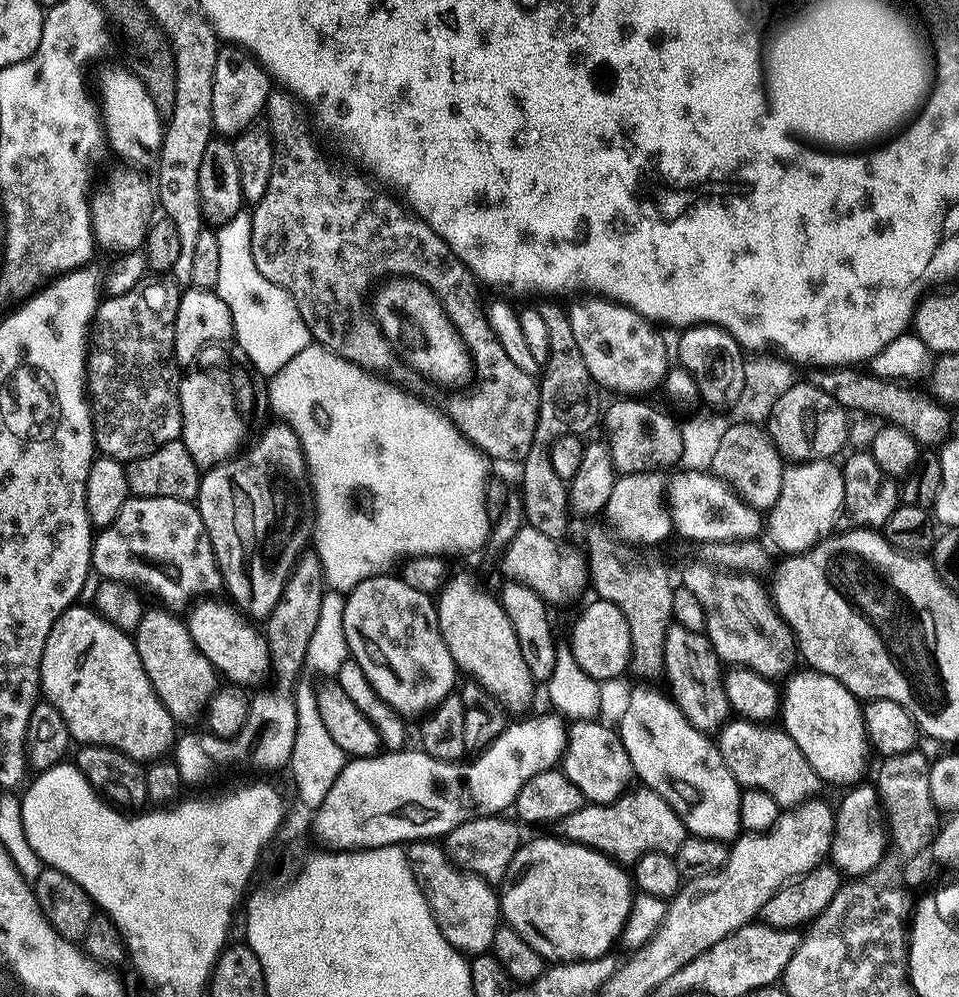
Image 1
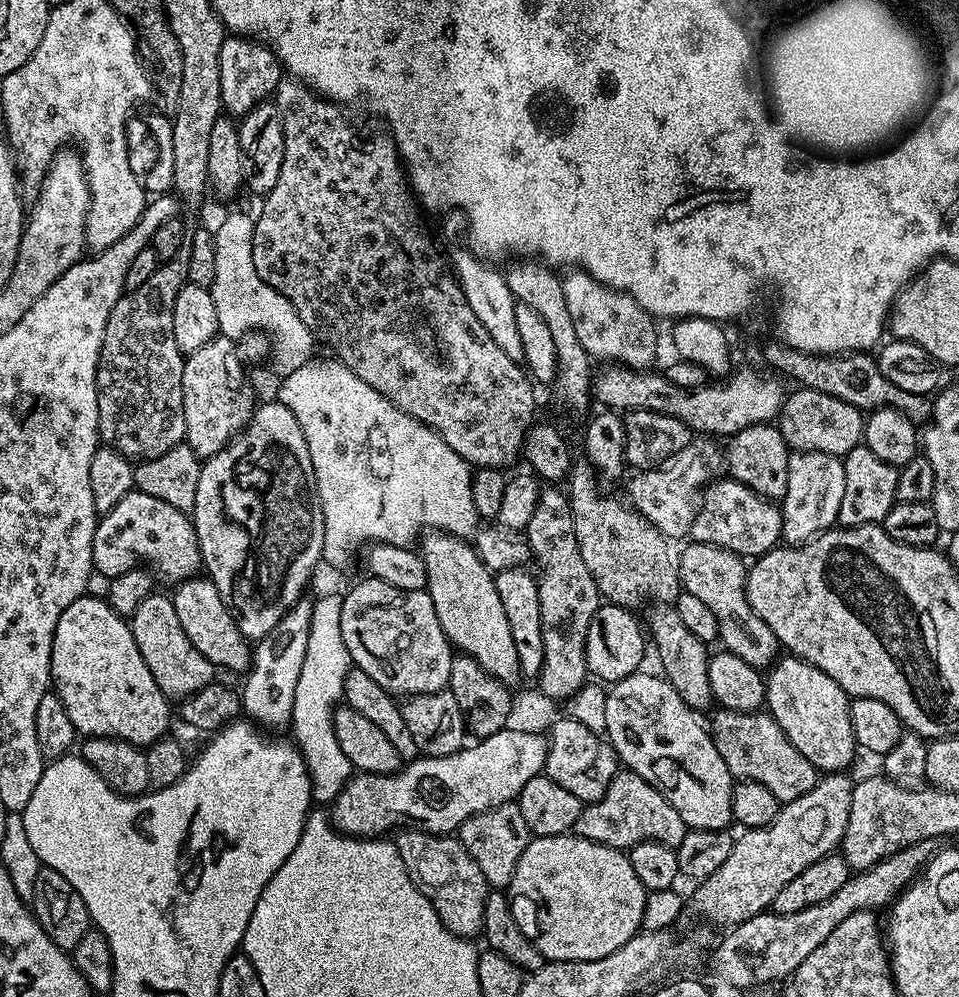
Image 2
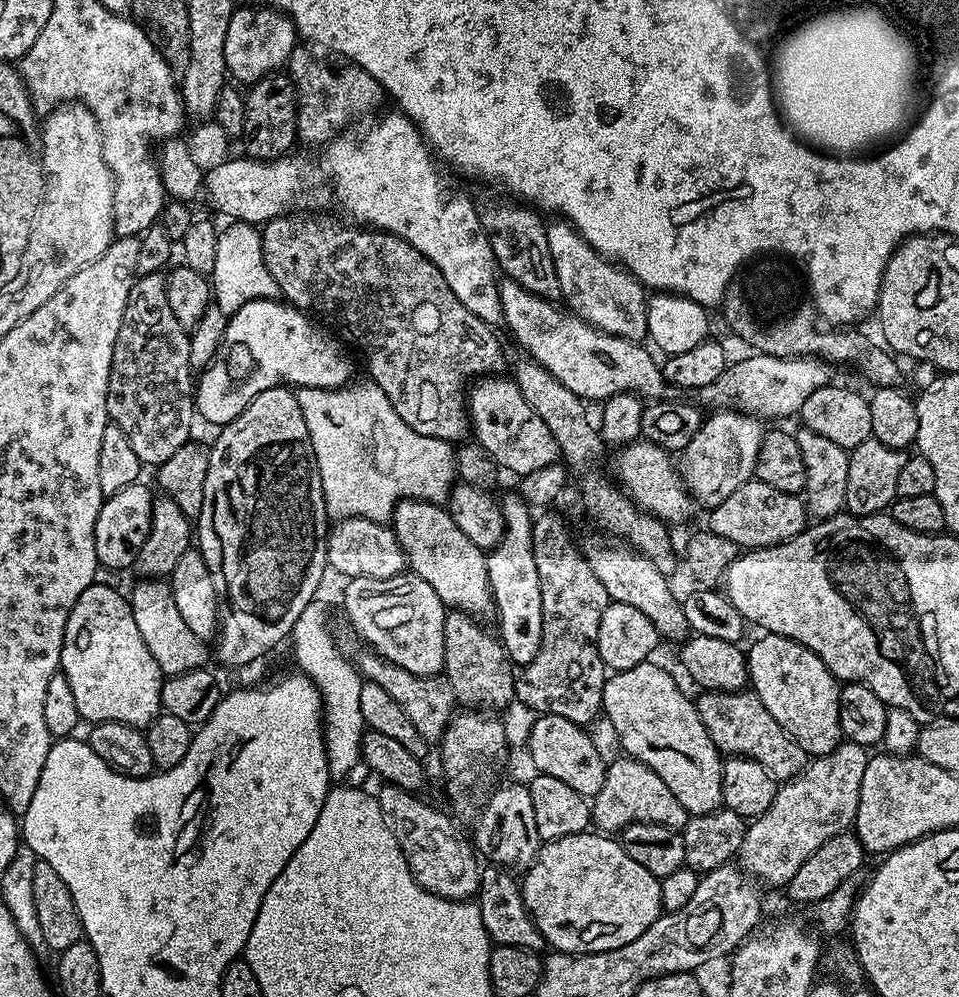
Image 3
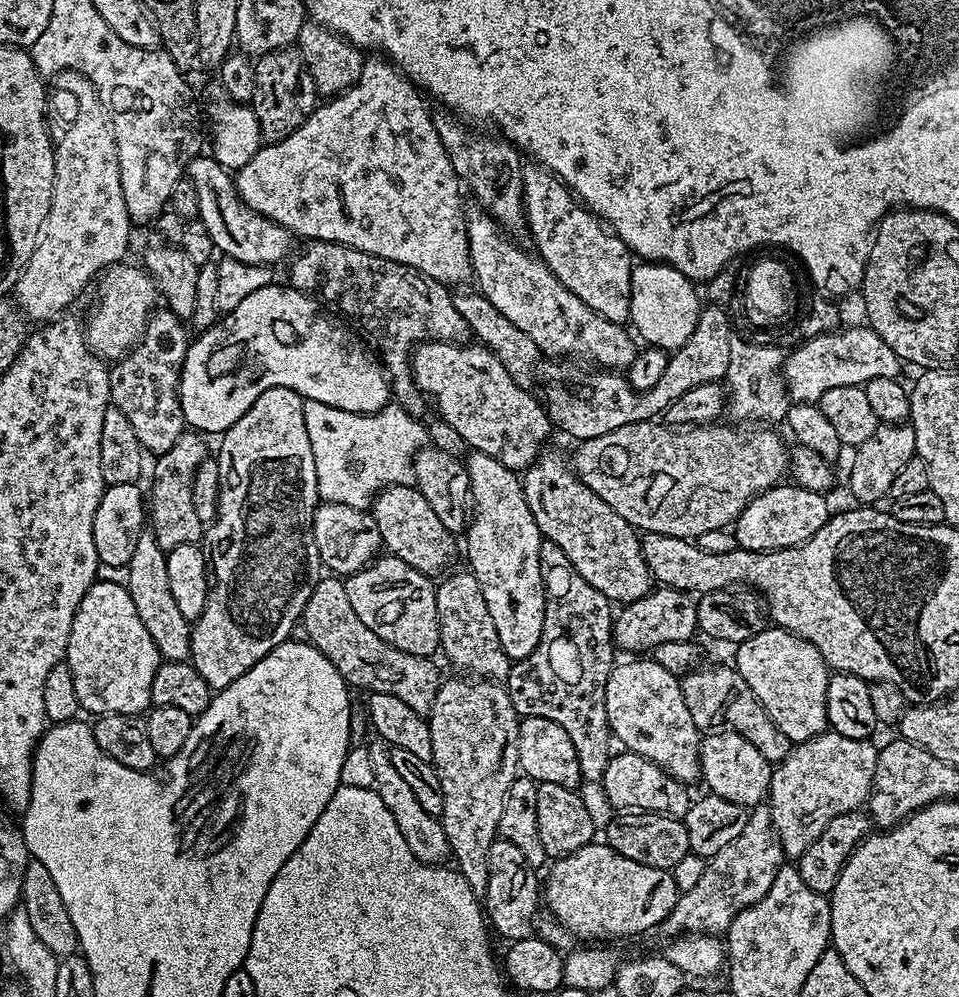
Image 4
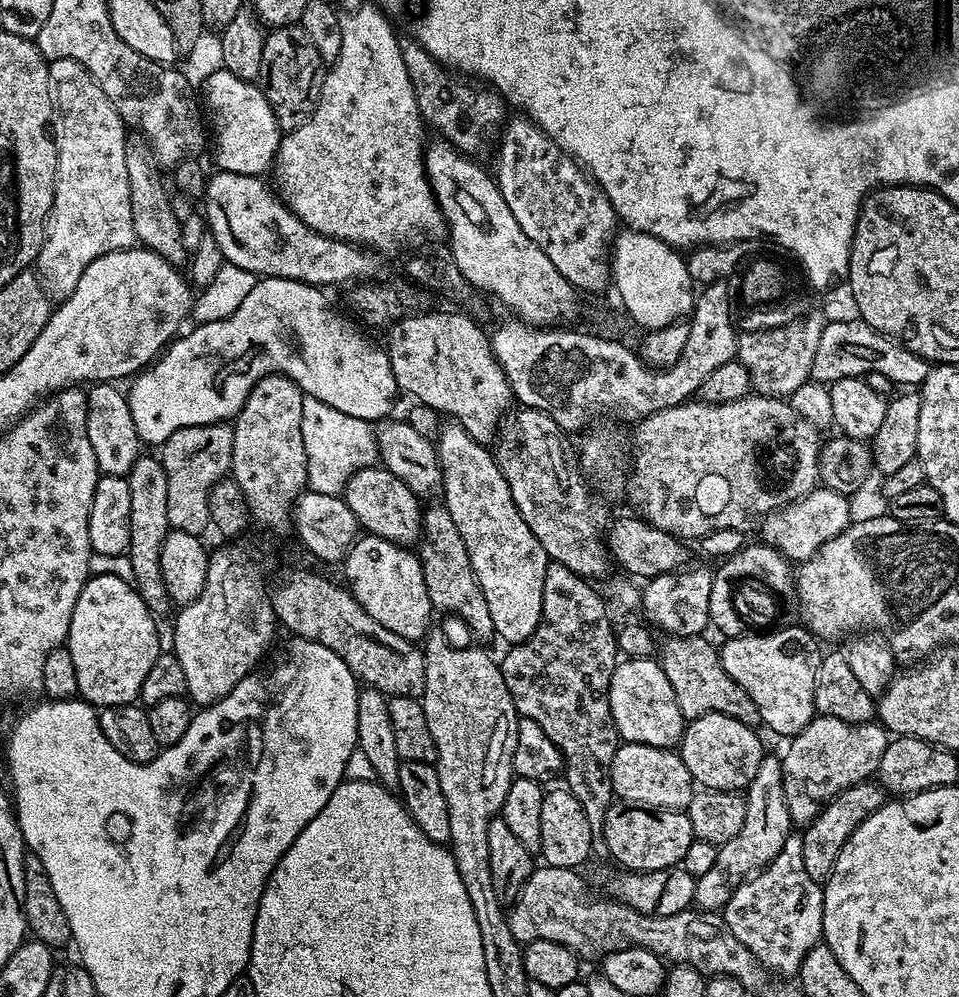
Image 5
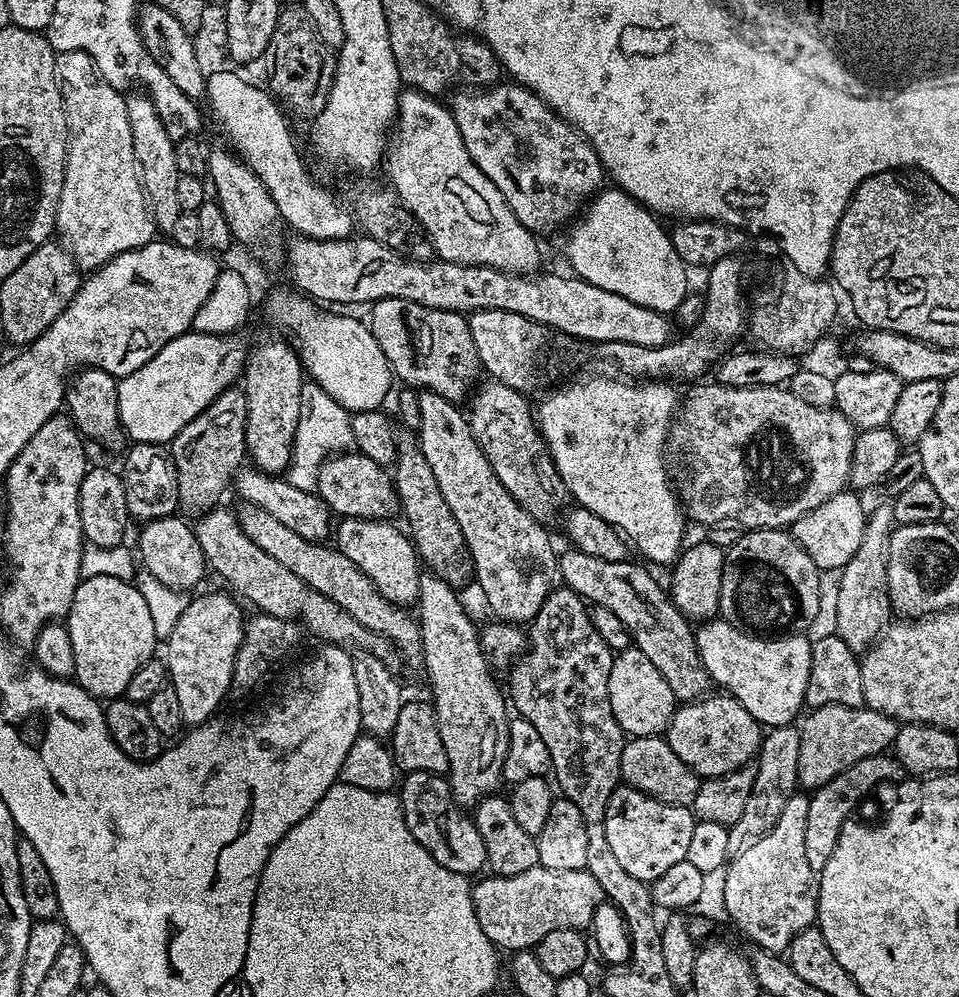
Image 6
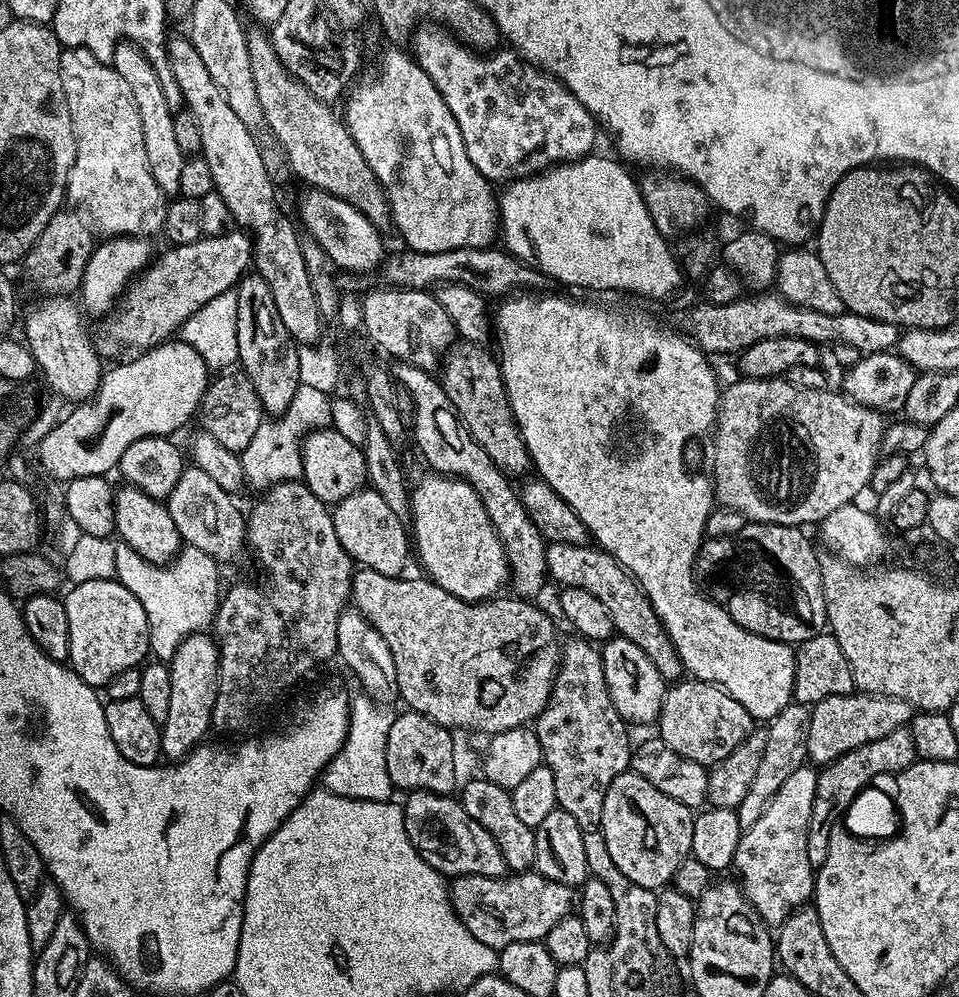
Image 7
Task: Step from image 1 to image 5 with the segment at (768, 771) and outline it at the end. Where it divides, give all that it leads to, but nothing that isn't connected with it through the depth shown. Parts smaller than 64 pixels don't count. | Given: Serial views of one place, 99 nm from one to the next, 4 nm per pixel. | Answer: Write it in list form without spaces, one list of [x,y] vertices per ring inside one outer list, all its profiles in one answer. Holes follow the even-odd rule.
[[[707,635],[698,636],[668,636],[665,644],[658,648],[658,662],[670,681],[674,690],[674,698],[678,698],[678,710],[682,710],[685,721],[696,720],[702,714],[717,712],[730,718],[738,718],[738,722],[760,724],[758,706],[754,706],[754,698],[726,674],[720,661],[717,645],[707,640]]]

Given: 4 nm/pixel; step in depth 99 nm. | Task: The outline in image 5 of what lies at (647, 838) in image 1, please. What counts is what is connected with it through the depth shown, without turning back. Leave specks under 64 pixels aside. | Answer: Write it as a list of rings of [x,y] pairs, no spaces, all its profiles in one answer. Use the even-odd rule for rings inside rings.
[[[627,742],[621,743],[614,754],[614,762],[610,766],[610,782],[613,797],[617,801],[653,810],[687,809],[694,791],[692,775],[690,770],[686,770],[686,762],[682,762],[679,751]]]

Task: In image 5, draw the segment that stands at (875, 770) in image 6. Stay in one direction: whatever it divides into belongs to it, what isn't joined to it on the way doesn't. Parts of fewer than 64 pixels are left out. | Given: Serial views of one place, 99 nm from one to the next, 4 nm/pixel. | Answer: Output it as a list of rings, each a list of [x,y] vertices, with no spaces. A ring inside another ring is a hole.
[[[866,779],[861,784],[851,784],[825,804],[822,811],[806,825],[802,832],[802,858],[806,865],[806,874],[821,882],[827,880],[850,834],[854,834],[854,830],[858,830],[858,826],[862,826],[862,822],[866,822],[866,818],[874,814],[874,810],[881,808],[885,799],[885,789],[879,783]]]

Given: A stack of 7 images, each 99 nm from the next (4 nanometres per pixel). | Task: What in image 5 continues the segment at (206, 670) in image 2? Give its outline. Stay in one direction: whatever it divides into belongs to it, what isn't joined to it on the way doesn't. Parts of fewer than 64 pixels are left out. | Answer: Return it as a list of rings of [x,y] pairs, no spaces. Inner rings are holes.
[[[141,454],[126,479],[130,486],[130,546],[126,555],[133,566],[132,584],[148,609],[154,614],[161,614],[170,608],[160,565],[162,542],[170,531],[166,518],[166,470],[155,455]]]

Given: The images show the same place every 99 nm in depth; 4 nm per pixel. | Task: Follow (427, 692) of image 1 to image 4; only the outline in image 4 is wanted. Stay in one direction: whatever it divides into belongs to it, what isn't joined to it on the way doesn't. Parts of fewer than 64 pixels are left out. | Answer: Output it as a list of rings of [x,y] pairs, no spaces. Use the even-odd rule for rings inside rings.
[[[391,554],[381,555],[372,560],[364,568],[347,577],[344,580],[346,598],[350,598],[350,606],[382,642],[390,642],[398,650],[406,650],[406,654],[415,656],[426,656],[429,658],[437,655],[440,647],[440,631],[438,630],[438,614],[436,613],[436,590],[433,581],[425,576],[423,572],[414,570],[402,558]]]

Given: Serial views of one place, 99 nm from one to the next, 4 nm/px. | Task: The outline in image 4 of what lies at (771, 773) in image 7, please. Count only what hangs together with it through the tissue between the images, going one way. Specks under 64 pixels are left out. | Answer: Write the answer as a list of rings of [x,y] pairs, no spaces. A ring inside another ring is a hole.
[[[767,803],[757,804],[748,812],[746,830],[742,830],[742,834],[738,834],[738,838],[734,838],[730,846],[718,850],[718,854],[714,854],[705,863],[702,879],[691,890],[681,892],[680,900],[662,925],[663,931],[672,932],[668,934],[703,934],[715,937],[727,933],[730,922],[734,922],[739,912],[746,910],[746,906],[754,906],[754,902],[766,898],[766,890],[774,886],[774,878],[785,864],[784,848],[776,836],[776,827],[772,825],[772,809]]]

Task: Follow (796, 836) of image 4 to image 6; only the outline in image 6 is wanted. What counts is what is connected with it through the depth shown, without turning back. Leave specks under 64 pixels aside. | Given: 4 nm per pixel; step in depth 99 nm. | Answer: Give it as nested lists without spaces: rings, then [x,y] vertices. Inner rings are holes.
[[[822,706],[811,709],[799,725],[800,745],[798,746],[798,784],[801,789],[821,788],[830,778],[842,774],[854,762],[867,756],[887,753],[895,745],[900,724],[893,716],[876,712],[873,708],[851,708],[850,706]]]

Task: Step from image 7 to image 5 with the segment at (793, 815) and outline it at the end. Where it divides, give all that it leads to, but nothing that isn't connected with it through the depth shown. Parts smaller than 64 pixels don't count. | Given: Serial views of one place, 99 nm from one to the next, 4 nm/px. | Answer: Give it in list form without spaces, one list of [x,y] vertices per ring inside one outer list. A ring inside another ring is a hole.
[[[788,835],[774,859],[734,890],[722,915],[734,938],[758,958],[763,968],[780,978],[795,977],[808,951],[821,943],[824,935],[824,889],[821,881],[806,874],[802,835]]]

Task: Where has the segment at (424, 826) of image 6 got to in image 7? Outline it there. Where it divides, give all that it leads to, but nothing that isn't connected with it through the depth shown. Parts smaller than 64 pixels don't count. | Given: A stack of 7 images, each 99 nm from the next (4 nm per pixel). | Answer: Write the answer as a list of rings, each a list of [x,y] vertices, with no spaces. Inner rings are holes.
[[[418,790],[407,793],[403,798],[406,834],[431,868],[443,872],[448,878],[503,877],[508,872],[502,850],[498,850],[498,842],[494,842],[494,838],[490,838],[490,834],[486,834],[486,830],[482,830],[482,826],[478,826],[478,822],[474,822],[470,814],[466,814],[455,795]]]

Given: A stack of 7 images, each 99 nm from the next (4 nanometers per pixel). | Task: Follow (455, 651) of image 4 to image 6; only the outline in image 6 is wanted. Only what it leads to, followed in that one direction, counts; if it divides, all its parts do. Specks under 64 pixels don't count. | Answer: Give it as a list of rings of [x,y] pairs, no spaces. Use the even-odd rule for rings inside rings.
[[[411,431],[396,432],[395,468],[398,508],[402,516],[404,512],[409,526],[412,527],[410,539],[416,546],[417,557],[422,561],[423,567],[453,586],[471,581],[474,569],[464,547],[464,535],[450,506],[446,506],[446,498],[442,498],[442,490],[438,490],[438,478],[434,478],[434,470],[430,470],[430,462],[426,462],[422,454],[419,439]]]

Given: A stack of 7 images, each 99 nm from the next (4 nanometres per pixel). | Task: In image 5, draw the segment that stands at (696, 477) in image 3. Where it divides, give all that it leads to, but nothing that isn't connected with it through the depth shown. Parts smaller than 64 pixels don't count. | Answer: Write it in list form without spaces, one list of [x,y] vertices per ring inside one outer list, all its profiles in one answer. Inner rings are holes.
[[[823,311],[811,312],[777,328],[740,332],[737,335],[736,359],[746,366],[752,383],[751,391],[755,395],[791,398],[794,390],[810,379],[814,354],[818,350],[818,338],[822,338],[826,323]]]

